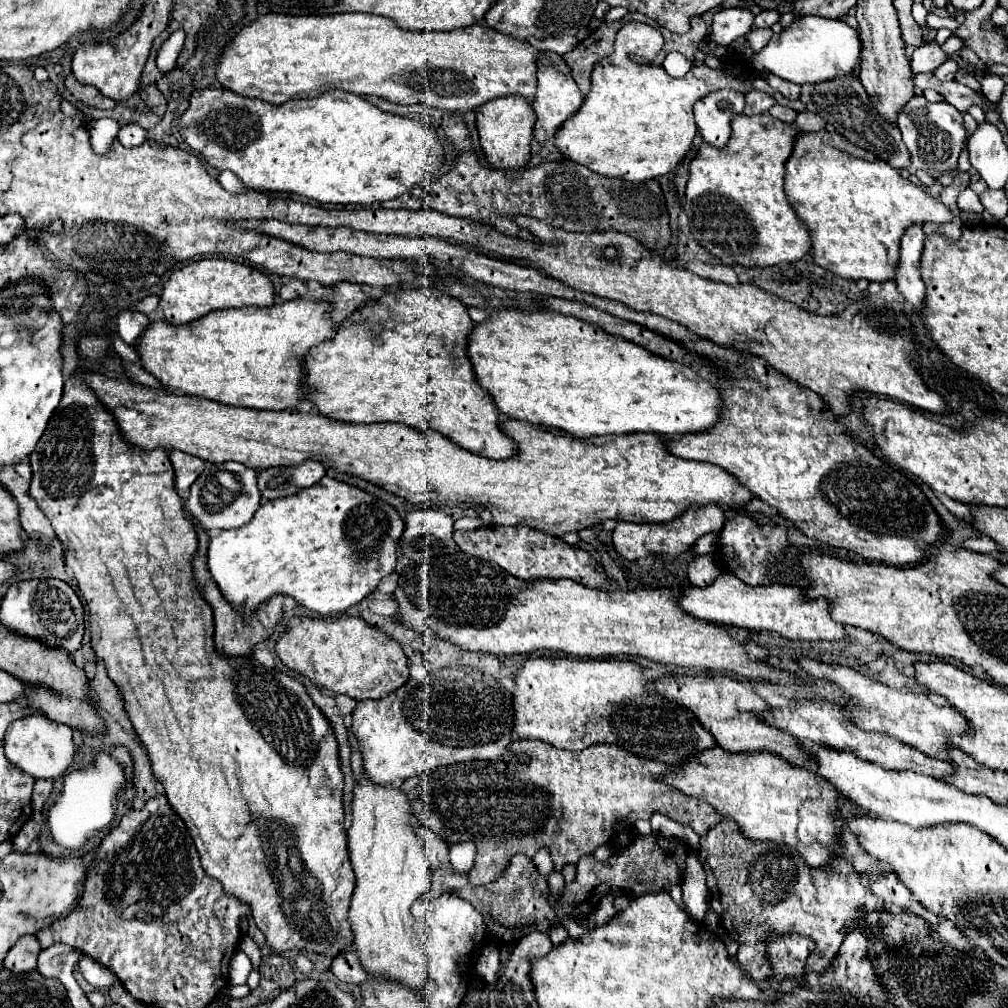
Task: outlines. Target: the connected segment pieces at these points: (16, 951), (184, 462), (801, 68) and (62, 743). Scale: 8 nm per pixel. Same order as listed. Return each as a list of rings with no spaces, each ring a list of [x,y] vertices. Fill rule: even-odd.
[[[25,935],[21,937],[7,953],[3,959],[3,967],[11,973],[27,973],[37,969],[37,955],[41,947],[35,939],[35,935]]]
[[[171,451],[169,461],[175,469],[175,489],[177,491],[189,489],[193,481],[205,469],[205,463],[201,463],[201,459],[193,459],[193,455],[181,455],[181,451]]]
[[[799,17],[781,33],[775,33],[769,43],[757,51],[749,65],[755,71],[767,69],[769,73],[791,81],[791,83],[821,83],[835,77],[843,77],[845,73],[855,71],[861,59],[861,41],[853,27],[849,27],[843,19],[825,19],[825,17]]]
[[[33,713],[29,717],[17,719],[7,727],[5,733],[5,755],[7,759],[21,767],[25,773],[33,775],[35,779],[57,779],[67,771],[67,767],[73,763],[75,745],[71,741],[71,727],[51,721],[49,717],[41,713]]]

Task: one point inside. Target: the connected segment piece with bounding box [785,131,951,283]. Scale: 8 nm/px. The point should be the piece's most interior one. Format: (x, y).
(855, 210)

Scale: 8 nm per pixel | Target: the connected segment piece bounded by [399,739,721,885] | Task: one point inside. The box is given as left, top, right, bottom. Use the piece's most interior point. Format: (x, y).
(569, 802)

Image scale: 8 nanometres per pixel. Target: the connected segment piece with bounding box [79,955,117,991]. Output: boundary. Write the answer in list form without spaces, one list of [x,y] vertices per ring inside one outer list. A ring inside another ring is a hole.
[[[81,955],[79,967],[81,967],[83,977],[85,977],[95,989],[109,991],[109,989],[113,987],[113,983],[117,981],[117,977],[115,977],[113,971],[109,971],[109,969],[103,967],[103,965],[99,965],[97,961],[93,961],[93,959],[87,957],[87,955]]]

